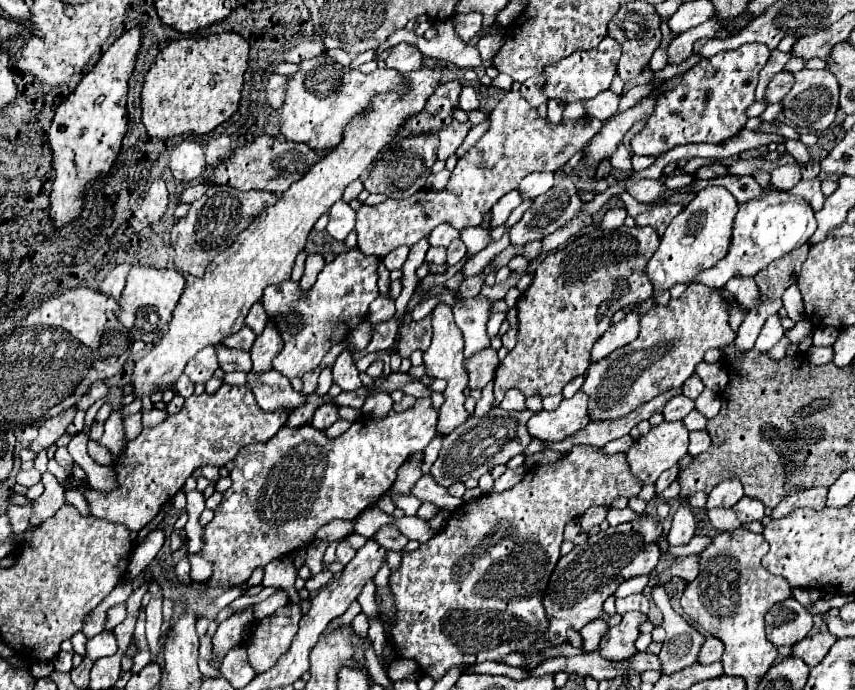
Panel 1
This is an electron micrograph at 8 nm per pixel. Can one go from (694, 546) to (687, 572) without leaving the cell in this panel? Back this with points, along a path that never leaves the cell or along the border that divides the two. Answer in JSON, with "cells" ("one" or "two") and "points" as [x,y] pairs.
{"cells":"two","points":[[674,559],[681,556],[687,557],[698,555]]}

